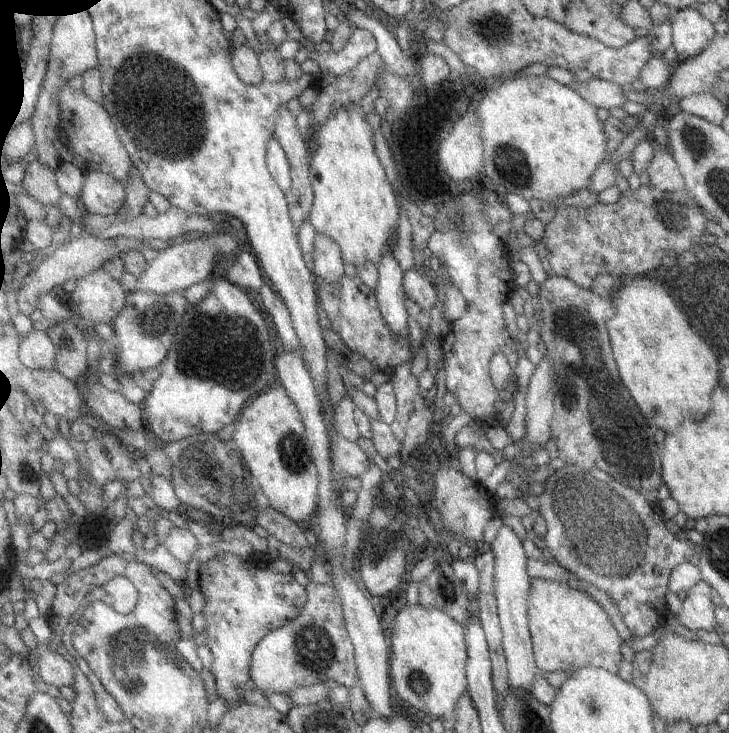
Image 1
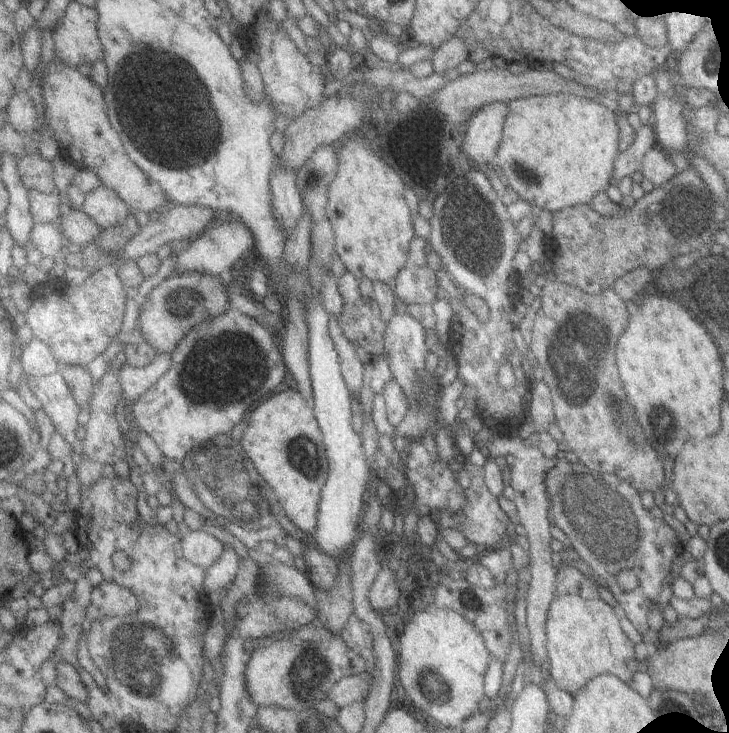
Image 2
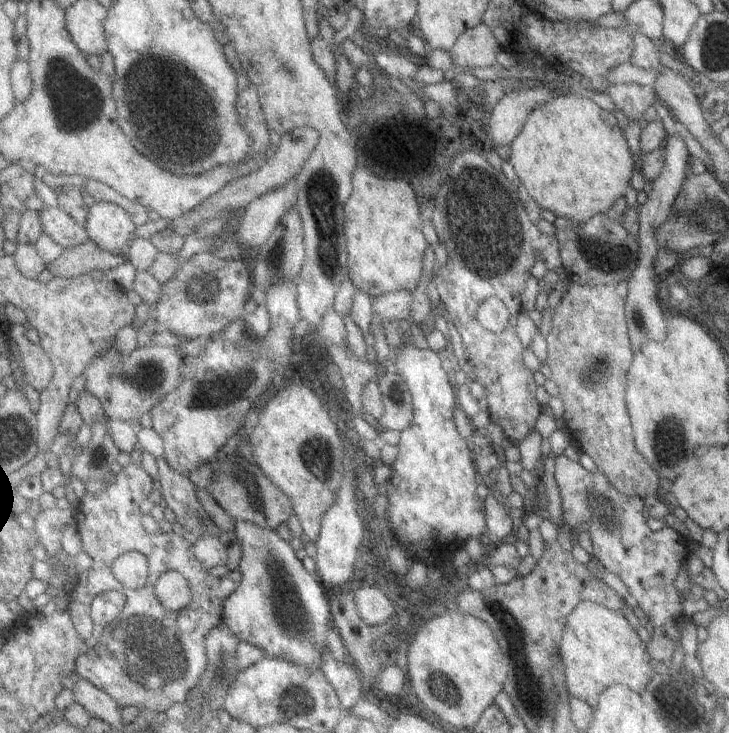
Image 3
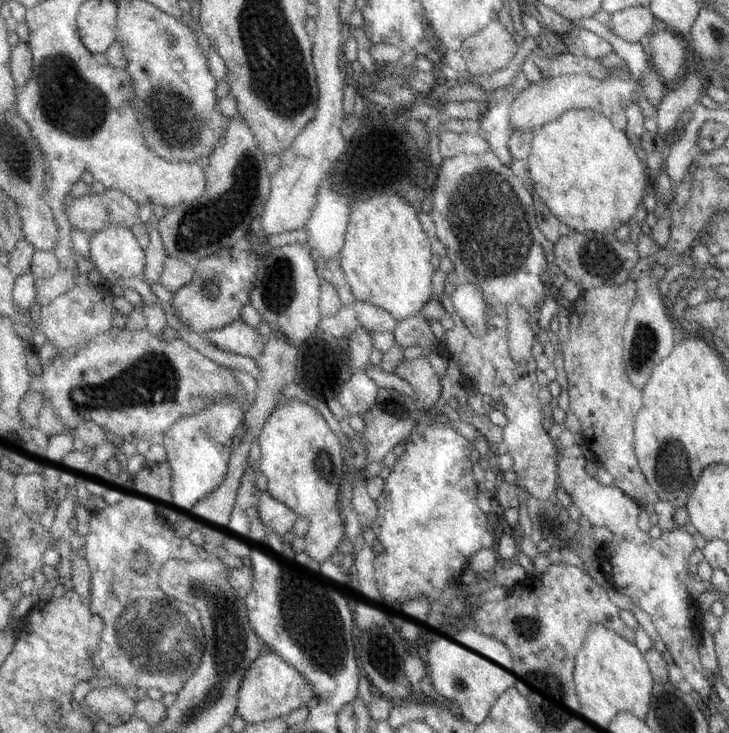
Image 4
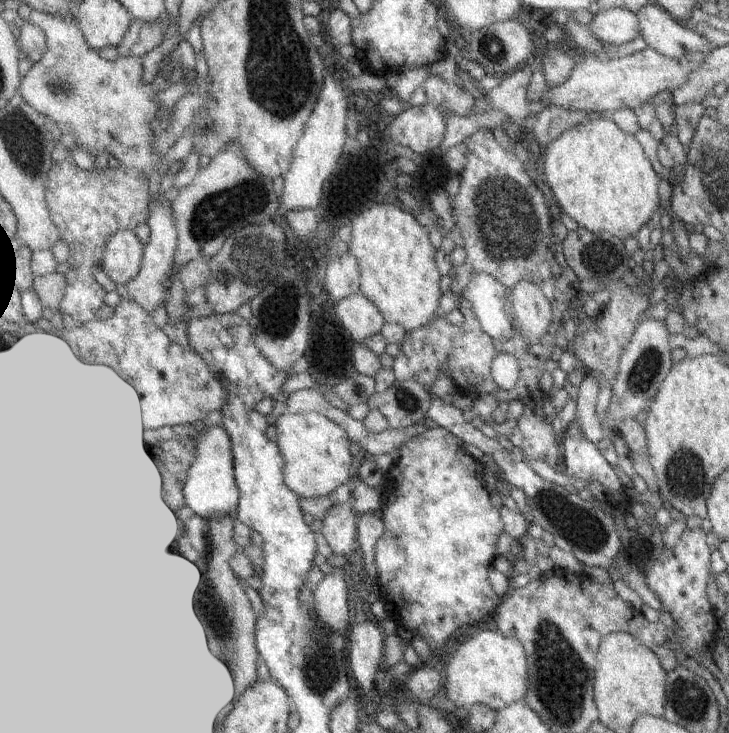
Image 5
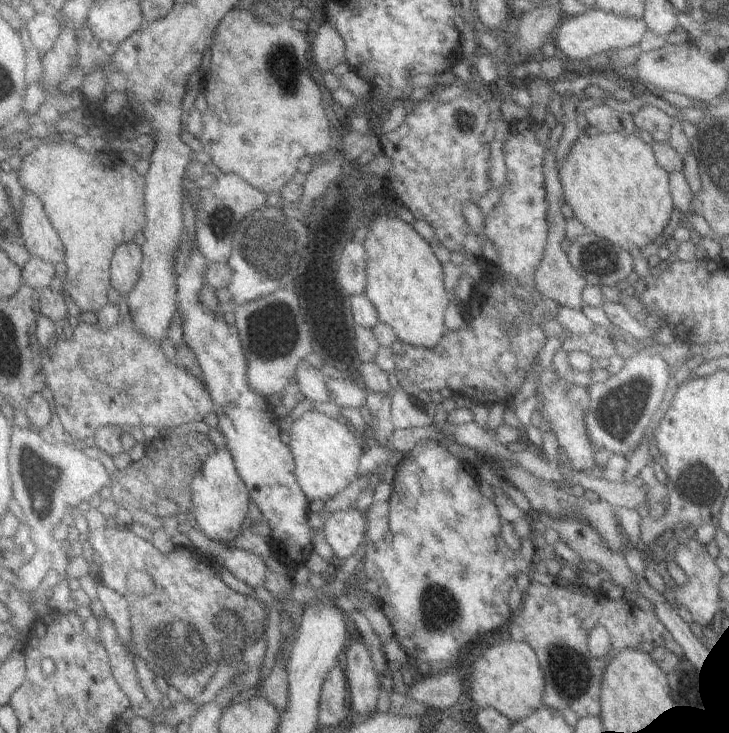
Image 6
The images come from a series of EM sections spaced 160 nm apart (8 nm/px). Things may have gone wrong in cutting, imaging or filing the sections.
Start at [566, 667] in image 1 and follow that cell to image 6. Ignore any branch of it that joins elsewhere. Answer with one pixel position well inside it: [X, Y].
[635, 694]

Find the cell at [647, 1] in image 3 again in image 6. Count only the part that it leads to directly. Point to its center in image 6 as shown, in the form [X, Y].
[583, 36]

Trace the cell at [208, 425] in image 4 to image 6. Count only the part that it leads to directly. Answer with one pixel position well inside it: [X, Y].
[221, 502]

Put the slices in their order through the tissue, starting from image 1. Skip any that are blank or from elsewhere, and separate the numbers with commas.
1, 2, 3, 4, 5, 6

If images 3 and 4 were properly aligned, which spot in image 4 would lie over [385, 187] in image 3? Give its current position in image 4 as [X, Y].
[383, 192]

